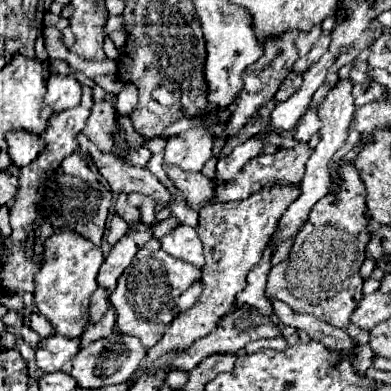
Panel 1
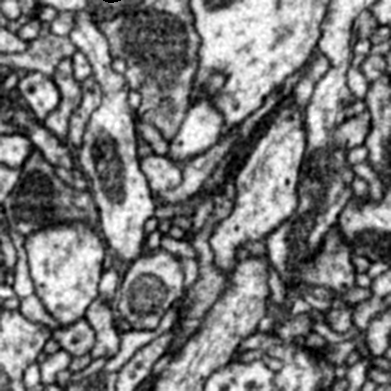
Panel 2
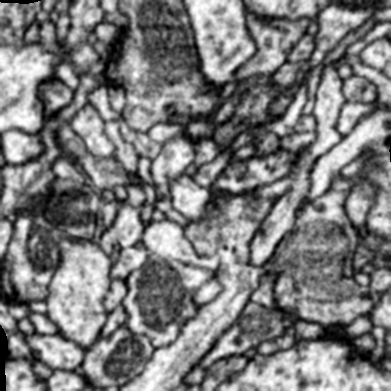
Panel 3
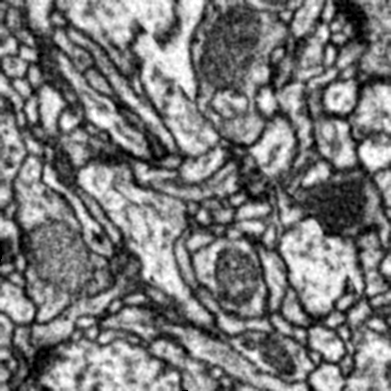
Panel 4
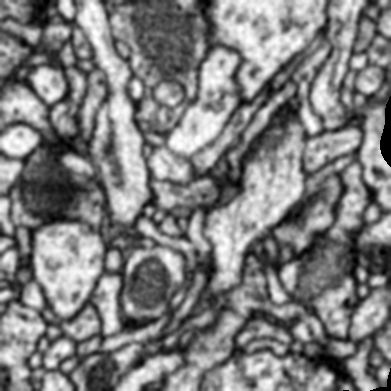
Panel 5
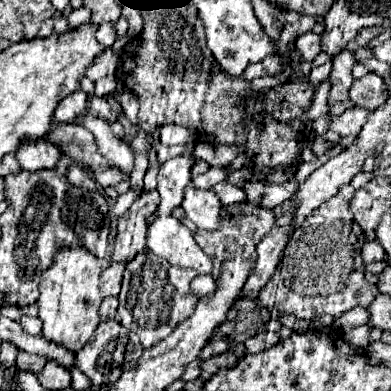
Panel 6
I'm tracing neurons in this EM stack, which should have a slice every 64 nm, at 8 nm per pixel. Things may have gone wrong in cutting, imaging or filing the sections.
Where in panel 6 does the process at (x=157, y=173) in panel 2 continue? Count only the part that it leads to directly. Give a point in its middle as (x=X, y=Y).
(x=203, y=207)

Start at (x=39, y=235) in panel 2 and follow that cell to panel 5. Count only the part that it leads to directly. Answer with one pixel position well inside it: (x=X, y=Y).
(x=68, y=256)

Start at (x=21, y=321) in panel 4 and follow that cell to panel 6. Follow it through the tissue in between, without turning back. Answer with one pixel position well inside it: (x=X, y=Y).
(x=386, y=315)

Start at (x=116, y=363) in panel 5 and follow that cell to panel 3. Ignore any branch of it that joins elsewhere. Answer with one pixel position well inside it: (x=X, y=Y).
(x=112, y=362)

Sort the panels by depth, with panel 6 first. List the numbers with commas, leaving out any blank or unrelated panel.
6, 3, 1, 4, 5, 2

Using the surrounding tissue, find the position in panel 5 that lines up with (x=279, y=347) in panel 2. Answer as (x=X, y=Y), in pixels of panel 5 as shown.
(x=282, y=335)

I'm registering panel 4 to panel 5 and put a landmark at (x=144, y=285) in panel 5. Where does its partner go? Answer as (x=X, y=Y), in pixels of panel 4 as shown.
(x=239, y=276)

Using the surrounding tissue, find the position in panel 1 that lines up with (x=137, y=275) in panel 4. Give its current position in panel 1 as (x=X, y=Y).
(x=246, y=284)

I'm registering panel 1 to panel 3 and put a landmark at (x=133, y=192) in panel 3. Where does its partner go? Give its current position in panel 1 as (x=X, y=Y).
(x=143, y=194)

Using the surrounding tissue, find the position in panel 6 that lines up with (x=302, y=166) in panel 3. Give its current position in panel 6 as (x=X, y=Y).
(x=312, y=168)

